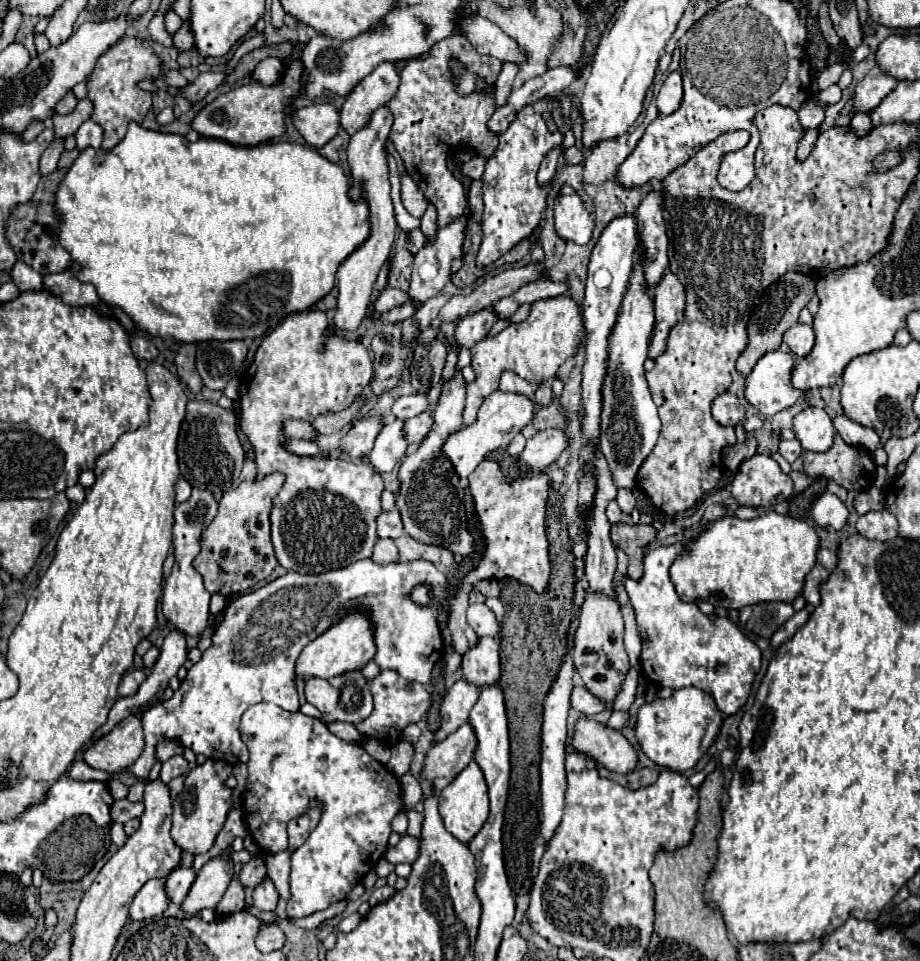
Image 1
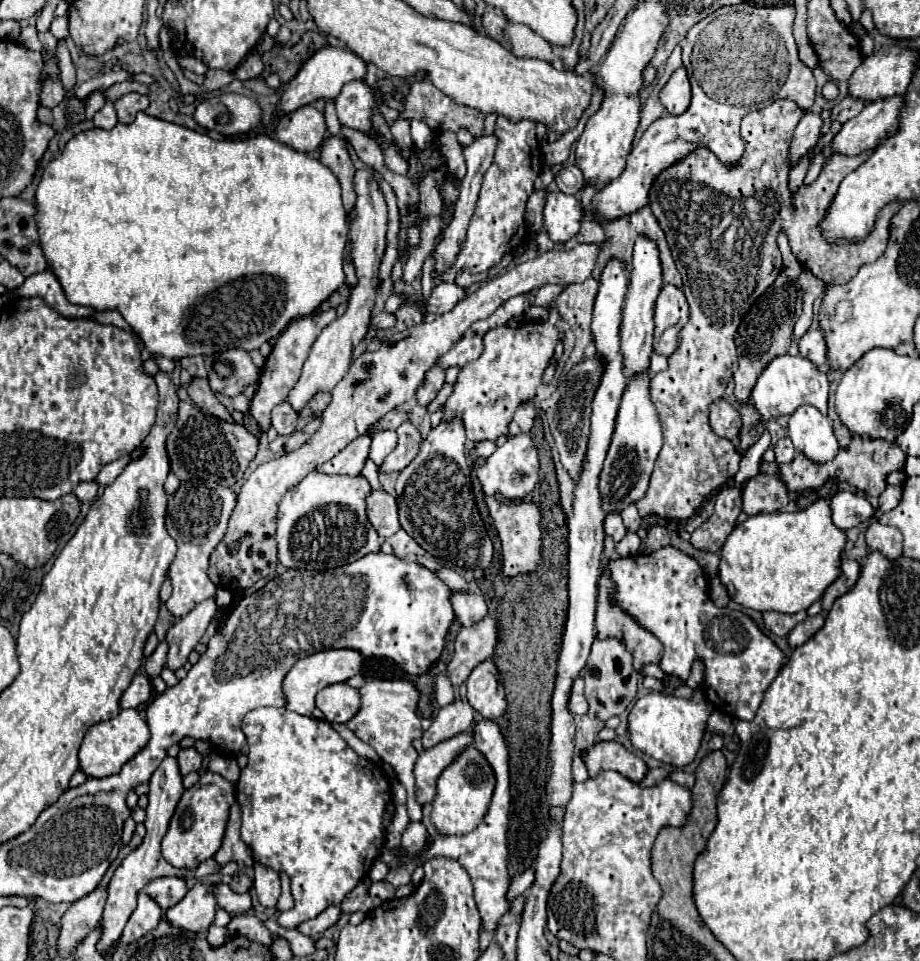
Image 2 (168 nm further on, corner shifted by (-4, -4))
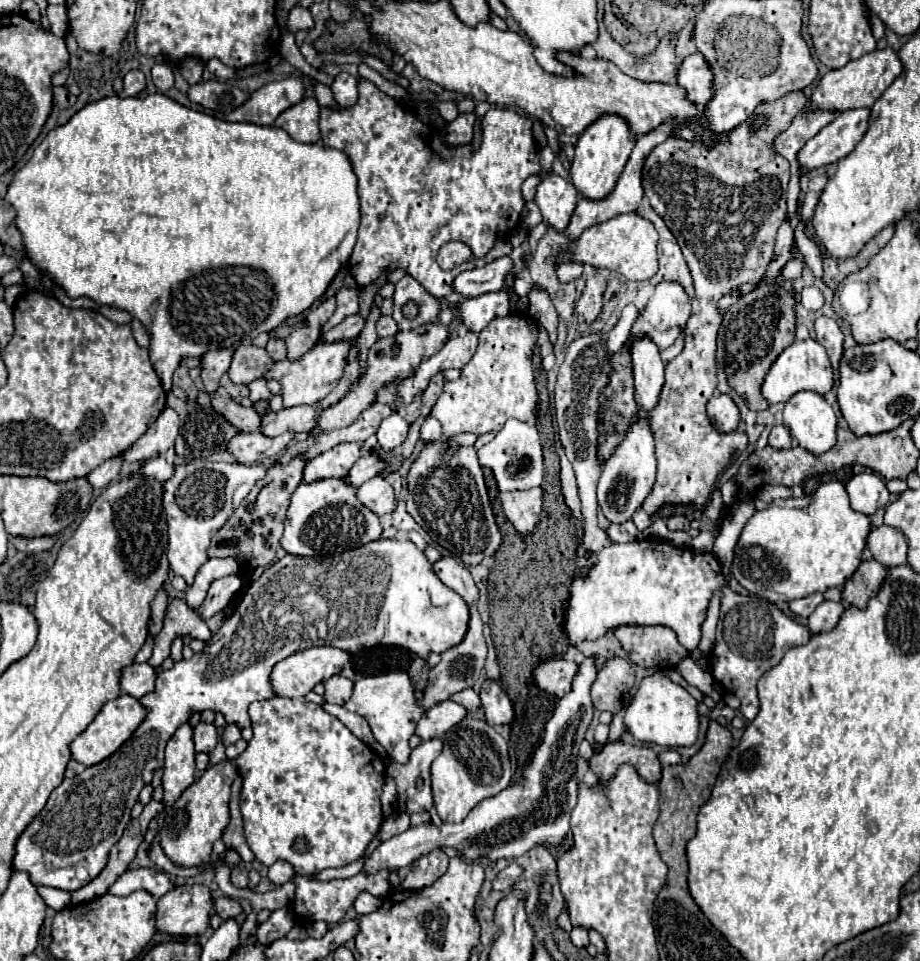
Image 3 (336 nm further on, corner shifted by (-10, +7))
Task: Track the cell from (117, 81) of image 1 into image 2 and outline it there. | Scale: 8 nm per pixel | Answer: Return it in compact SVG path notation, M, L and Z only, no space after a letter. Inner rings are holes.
M130 92L124 94L122 98L116 100L116 114L118 114L118 122L134 122L138 112L144 112L148 108L148 96L142 96L138 92Z

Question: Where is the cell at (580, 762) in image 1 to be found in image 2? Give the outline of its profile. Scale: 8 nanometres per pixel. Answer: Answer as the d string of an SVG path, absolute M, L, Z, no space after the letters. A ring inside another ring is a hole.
M574 756L574 764L572 764L572 774L574 774L574 780L576 782L584 782L588 778L588 772L586 772L586 766L582 762L580 756Z

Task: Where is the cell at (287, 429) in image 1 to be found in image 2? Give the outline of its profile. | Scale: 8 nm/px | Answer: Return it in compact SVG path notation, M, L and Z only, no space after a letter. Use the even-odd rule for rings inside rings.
M286 402L278 404L272 410L272 426L280 436L290 436L296 430L296 424L298 424L298 414Z

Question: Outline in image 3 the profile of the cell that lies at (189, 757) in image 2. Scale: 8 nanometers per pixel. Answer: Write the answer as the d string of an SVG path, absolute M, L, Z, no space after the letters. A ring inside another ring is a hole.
M200 721L200 723L194 727L194 745L196 745L196 751L212 753L214 747L216 747L216 741L218 741L218 733L216 733L214 723L204 723L204 721Z

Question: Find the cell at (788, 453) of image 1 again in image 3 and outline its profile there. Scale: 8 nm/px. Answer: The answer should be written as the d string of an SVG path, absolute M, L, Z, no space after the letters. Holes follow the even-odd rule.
M784 425L772 427L770 437L768 437L768 445L770 445L772 449L790 449L790 445L792 445L790 431L788 431Z

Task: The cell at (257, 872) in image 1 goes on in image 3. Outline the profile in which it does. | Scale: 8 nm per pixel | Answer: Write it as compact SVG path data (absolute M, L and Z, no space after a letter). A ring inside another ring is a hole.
M238 863L236 867L232 867L232 875L230 875L230 881L234 887L248 887L248 869L244 863Z

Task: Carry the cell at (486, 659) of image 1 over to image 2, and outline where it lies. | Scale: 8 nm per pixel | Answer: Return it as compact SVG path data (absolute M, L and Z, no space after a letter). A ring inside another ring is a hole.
M492 658L480 662L466 680L468 686L468 702L474 710L478 710L484 718L498 720L504 714L504 686L500 684L500 676Z

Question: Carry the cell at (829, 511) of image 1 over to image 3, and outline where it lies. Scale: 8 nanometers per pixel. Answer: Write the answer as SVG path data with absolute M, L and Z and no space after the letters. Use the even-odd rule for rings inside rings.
M872 471L854 475L848 481L846 491L850 495L850 507L866 515L872 515L880 507L886 507L890 497L890 491L886 489L886 481Z

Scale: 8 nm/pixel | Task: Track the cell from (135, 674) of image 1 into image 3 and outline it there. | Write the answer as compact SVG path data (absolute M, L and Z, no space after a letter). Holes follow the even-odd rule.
M132 663L130 667L120 671L122 693L132 695L136 699L154 691L154 681L156 681L156 669L150 667L148 663Z

